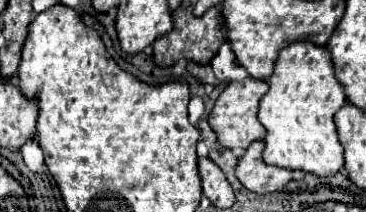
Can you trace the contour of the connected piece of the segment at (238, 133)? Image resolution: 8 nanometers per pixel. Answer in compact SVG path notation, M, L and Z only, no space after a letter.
M245 77L243 81L233 81L223 89L219 99L215 101L213 111L209 113L209 125L215 131L217 141L225 149L235 149L235 147L247 149L249 143L263 139L265 129L257 119L257 107L259 107L259 99L267 93L267 89L269 87L265 81L255 81L251 77Z

